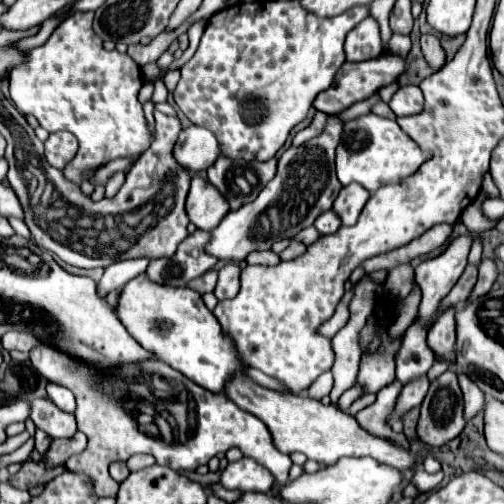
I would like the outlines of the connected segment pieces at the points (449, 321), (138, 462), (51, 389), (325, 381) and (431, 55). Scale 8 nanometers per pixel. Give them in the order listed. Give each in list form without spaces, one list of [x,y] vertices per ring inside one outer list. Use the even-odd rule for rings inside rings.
[[[449,306],[449,308],[445,308],[441,314],[439,314],[439,318],[435,320],[435,324],[431,326],[431,330],[429,330],[429,336],[427,336],[427,344],[429,344],[429,348],[435,352],[435,354],[439,354],[439,356],[443,356],[443,358],[447,358],[453,350],[455,350],[455,340],[457,340],[457,334],[455,334],[455,306]]]
[[[135,454],[135,456],[131,456],[131,460],[127,460],[127,468],[131,472],[143,470],[147,466],[153,466],[153,464],[155,464],[155,458],[153,456],[147,456],[147,454]]]
[[[47,384],[47,394],[51,398],[51,402],[61,408],[63,412],[75,412],[75,396],[71,390],[67,390],[65,386],[59,384]]]
[[[327,370],[327,372],[323,372],[323,374],[307,388],[307,396],[315,398],[315,400],[321,400],[323,396],[329,396],[331,388],[333,388],[333,372]]]
[[[423,34],[421,36],[421,48],[423,48],[431,66],[437,68],[445,62],[445,52],[443,52],[443,48],[439,44],[439,38],[435,34]]]

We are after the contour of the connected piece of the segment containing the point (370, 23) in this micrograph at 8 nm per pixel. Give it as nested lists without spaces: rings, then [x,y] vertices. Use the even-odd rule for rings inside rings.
[[[369,16],[357,28],[353,28],[345,40],[347,62],[363,62],[377,58],[383,52],[379,24]]]

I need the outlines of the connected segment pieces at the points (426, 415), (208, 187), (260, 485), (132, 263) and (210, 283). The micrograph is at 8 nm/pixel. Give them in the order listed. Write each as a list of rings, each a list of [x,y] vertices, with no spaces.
[[[445,370],[431,382],[421,404],[417,434],[429,446],[443,446],[459,436],[463,426],[463,394],[457,384],[457,374]]]
[[[195,176],[187,196],[187,216],[199,230],[213,230],[229,212],[223,194],[205,178]]]
[[[241,458],[239,462],[227,464],[227,468],[221,470],[221,478],[219,478],[219,484],[223,488],[227,488],[227,490],[243,490],[243,492],[267,492],[267,490],[273,488],[273,482],[275,482],[273,476],[251,458]]]
[[[135,258],[135,260],[121,260],[121,262],[115,262],[115,264],[107,266],[101,282],[97,284],[99,286],[99,294],[105,296],[109,290],[125,286],[129,280],[133,280],[139,274],[143,274],[147,264],[149,264],[147,258]]]
[[[209,270],[207,274],[203,274],[201,278],[195,278],[189,288],[197,290],[199,294],[207,294],[207,292],[213,292],[215,290],[215,284],[217,284],[217,270]]]

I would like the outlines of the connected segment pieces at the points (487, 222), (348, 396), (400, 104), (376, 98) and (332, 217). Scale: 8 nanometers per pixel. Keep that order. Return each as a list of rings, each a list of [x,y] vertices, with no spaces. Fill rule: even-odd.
[[[475,200],[463,214],[461,214],[461,222],[471,230],[471,232],[485,232],[497,226],[499,220],[491,220],[483,214],[481,210],[481,202]]]
[[[355,384],[346,390],[337,402],[337,406],[347,412],[351,404],[363,395],[363,388],[360,384]]]
[[[401,86],[389,102],[397,116],[419,114],[423,110],[423,92],[419,86]]]
[[[376,92],[373,96],[371,96],[371,98],[368,98],[367,100],[361,102],[357,102],[347,110],[341,112],[340,114],[338,114],[338,117],[343,123],[346,123],[350,120],[370,113],[371,107],[380,102],[380,96]]]
[[[327,210],[323,212],[323,216],[315,220],[315,228],[319,230],[319,234],[333,234],[339,230],[339,226],[341,226],[341,220],[335,214],[335,210]]]

